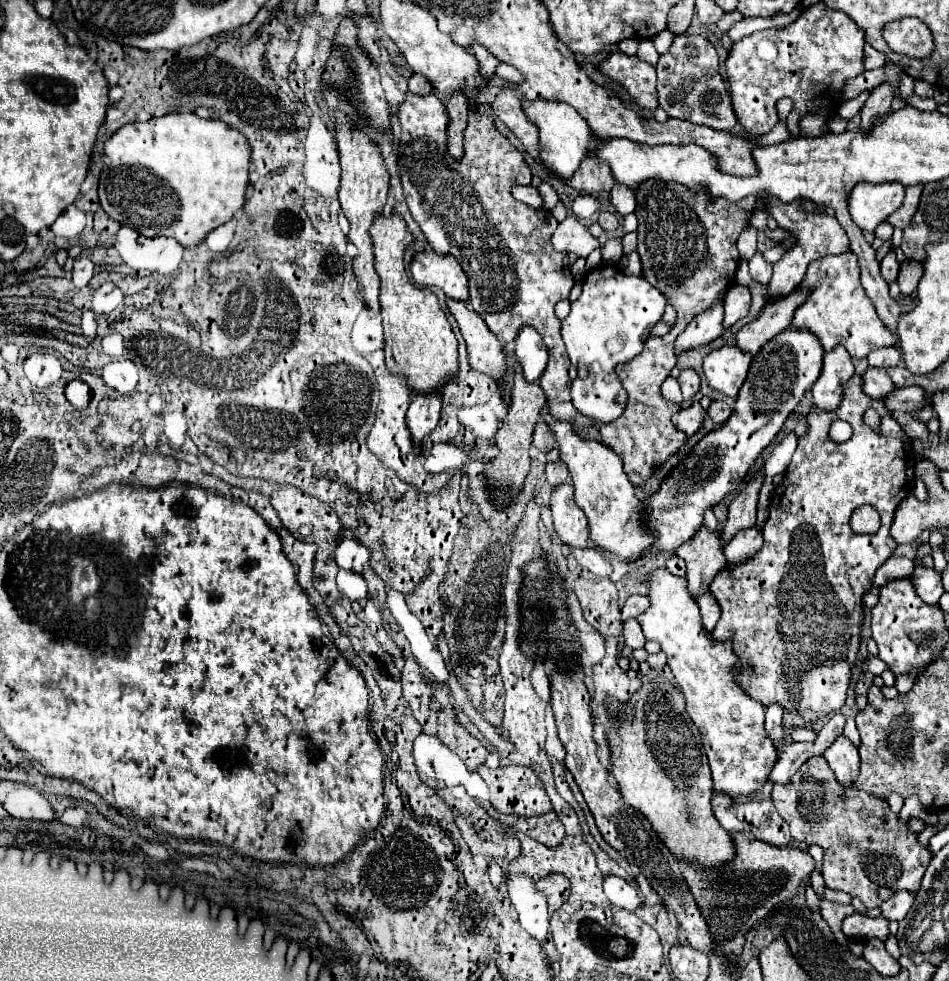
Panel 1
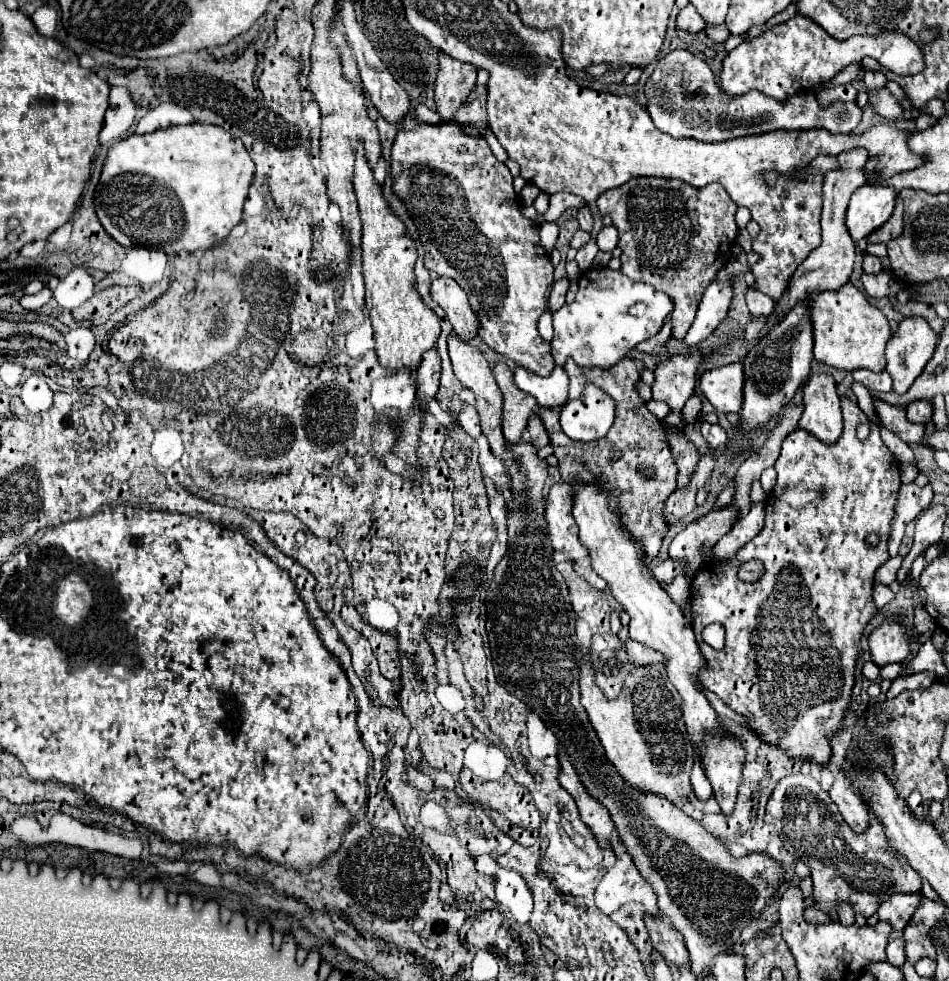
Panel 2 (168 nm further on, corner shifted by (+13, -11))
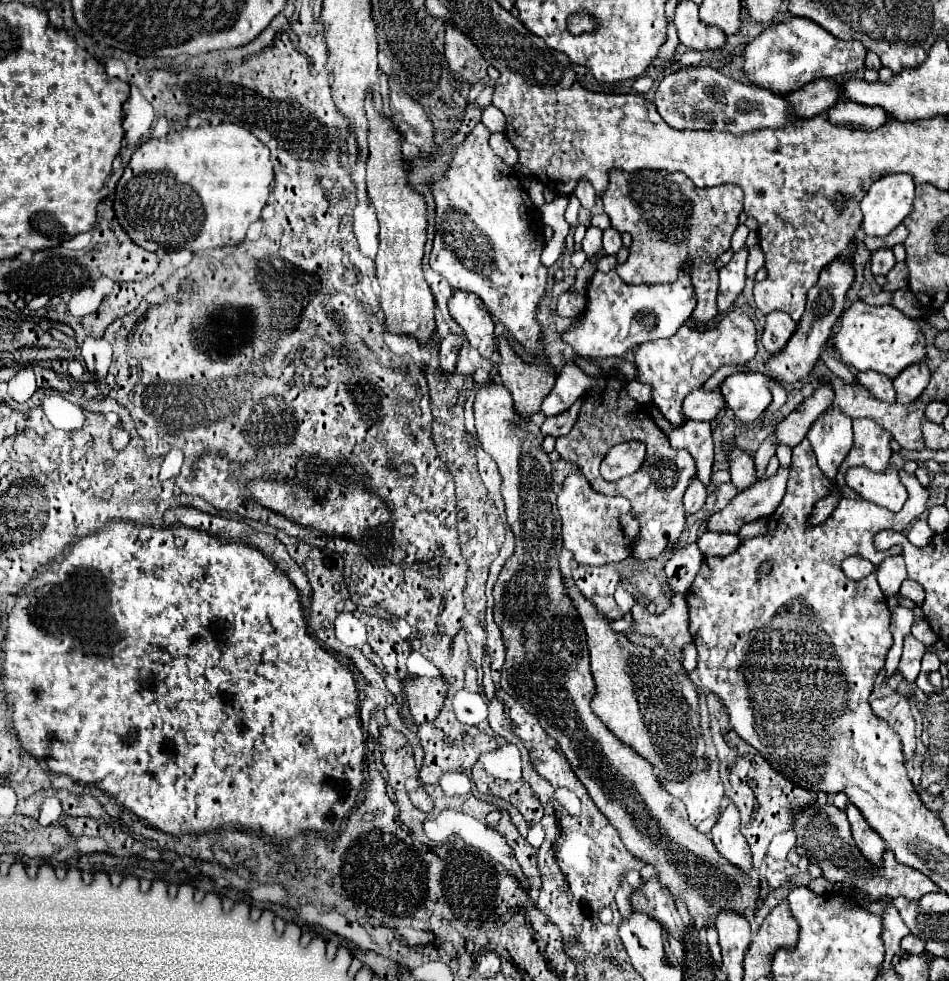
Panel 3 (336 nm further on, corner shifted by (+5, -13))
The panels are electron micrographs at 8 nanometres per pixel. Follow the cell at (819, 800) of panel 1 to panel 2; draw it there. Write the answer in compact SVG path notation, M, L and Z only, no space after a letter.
M810 774L786 776L786 780L778 782L768 800L764 822L776 826L784 848L810 868L816 906L830 916L836 916L838 900L850 900L854 912L868 918L880 908L882 900L898 892L920 892L922 888L922 878L912 872L910 864L890 852L878 820L872 818L870 828L862 836L852 832L838 814L836 804Z

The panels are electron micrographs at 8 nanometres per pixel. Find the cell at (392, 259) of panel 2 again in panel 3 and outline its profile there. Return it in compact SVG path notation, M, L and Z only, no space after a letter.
M366 98L368 118L368 146L370 158L366 162L366 184L370 204L376 210L380 222L380 250L376 254L376 278L380 284L380 308L386 316L386 332L414 336L420 344L430 342L436 330L436 302L430 286L424 280L422 256L426 242L426 202L408 186L406 172L402 168L402 136L394 124L378 114L372 100Z

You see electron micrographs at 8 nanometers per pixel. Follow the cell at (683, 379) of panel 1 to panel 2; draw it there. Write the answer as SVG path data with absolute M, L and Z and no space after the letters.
M668 318L666 324L662 326L662 330L658 332L658 336L654 336L654 338L650 338L650 340L644 340L642 344L636 346L636 350L646 352L646 354L658 358L658 366L654 368L654 378L656 378L656 382L652 384L652 400L666 402L672 410L682 410L684 404L686 404L686 400L694 394L698 368L700 368L700 362L704 360L704 356L702 356L698 350L692 352L692 358L684 358L684 356L680 356L680 354L668 356L668 354L666 354L666 342L668 342L670 336L672 336L672 322L670 322L670 318Z

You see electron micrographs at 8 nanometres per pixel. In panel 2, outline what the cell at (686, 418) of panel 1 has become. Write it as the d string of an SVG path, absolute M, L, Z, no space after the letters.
M664 426L664 432L670 438L674 460L676 460L676 466L678 466L676 488L686 488L690 484L690 478L692 478L696 466L698 466L700 454L694 448L694 444L686 438L686 434L682 434L682 430L674 430L674 428Z

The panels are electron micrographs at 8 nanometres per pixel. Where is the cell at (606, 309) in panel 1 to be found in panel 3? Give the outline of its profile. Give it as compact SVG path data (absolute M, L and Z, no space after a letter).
M616 270L596 272L586 292L586 310L562 332L562 342L570 344L584 358L618 358L648 340L670 338L690 318L694 306L696 298L686 272L676 282L652 286L624 284Z

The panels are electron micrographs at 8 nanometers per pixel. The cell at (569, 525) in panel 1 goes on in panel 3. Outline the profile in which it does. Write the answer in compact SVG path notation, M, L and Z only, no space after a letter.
M580 470L566 476L558 494L558 510L562 518L562 540L578 564L602 566L632 556L632 542L638 534L638 522L630 514L630 502L620 496L604 496L596 492Z

